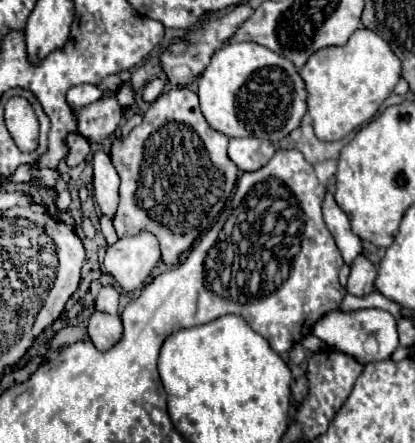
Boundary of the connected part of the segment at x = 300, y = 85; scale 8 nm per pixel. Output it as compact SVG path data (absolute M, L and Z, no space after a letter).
M252 41L228 43L212 55L210 65L198 79L198 97L206 121L216 131L222 131L228 137L258 137L258 139L272 141L274 145L280 143L284 137L288 137L294 129L298 129L302 117L308 111L304 81L298 69L292 65L292 61Z

